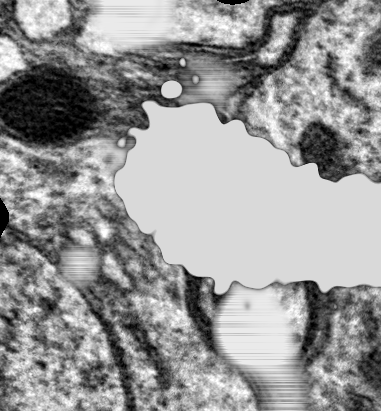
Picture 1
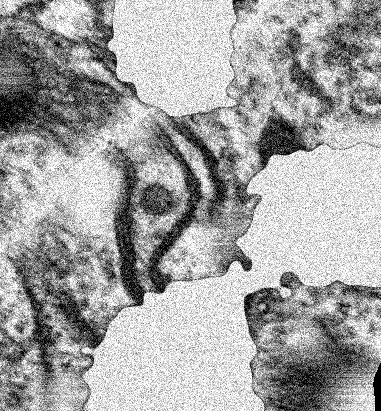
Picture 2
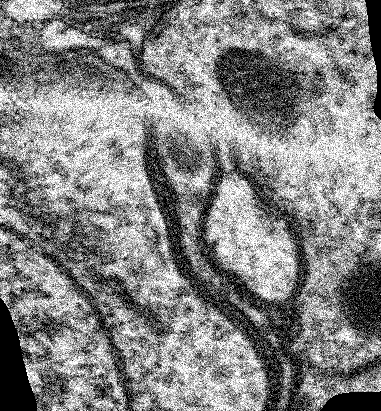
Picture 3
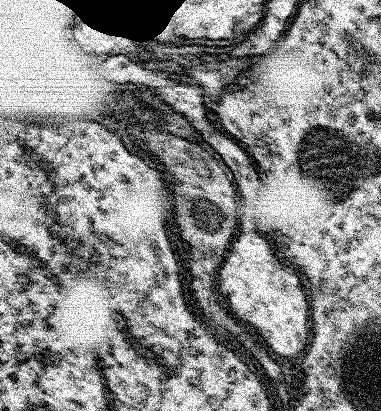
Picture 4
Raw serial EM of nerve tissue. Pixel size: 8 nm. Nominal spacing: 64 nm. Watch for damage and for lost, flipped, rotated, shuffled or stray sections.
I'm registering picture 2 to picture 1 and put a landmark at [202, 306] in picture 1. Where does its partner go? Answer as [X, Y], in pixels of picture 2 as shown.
[138, 283]

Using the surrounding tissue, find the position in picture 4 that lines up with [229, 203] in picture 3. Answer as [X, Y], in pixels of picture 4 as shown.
[244, 260]

